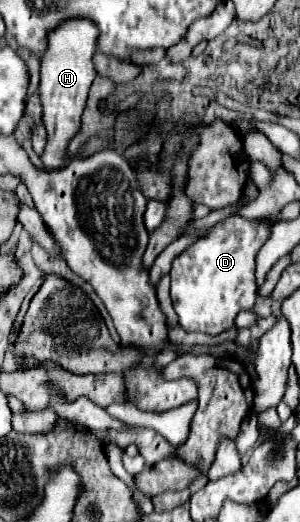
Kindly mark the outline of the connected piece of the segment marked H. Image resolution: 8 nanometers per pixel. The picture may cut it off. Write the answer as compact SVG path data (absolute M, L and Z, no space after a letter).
M67 20L49 34L49 48L47 48L45 58L41 60L41 80L39 80L39 98L41 98L41 106L43 106L43 126L47 130L47 142L45 142L45 150L41 154L41 162L49 170L57 170L59 166L65 166L69 162L67 146L69 146L71 138L81 128L81 116L85 110L87 92L89 92L89 86L95 78L91 58L97 50L97 36L99 36L97 26L91 20Z

